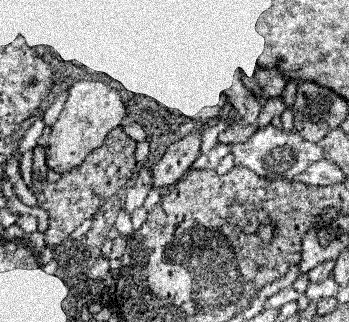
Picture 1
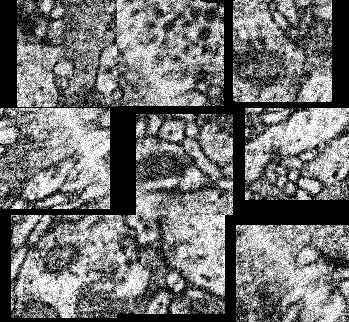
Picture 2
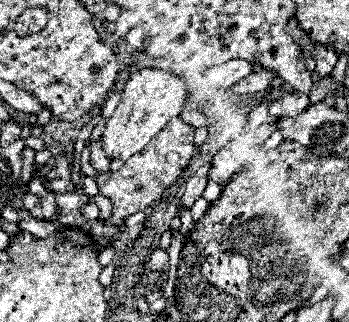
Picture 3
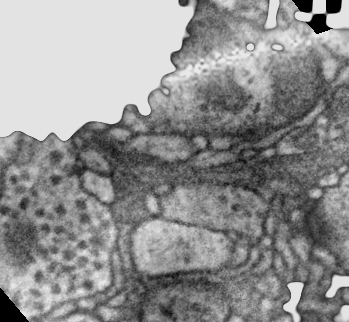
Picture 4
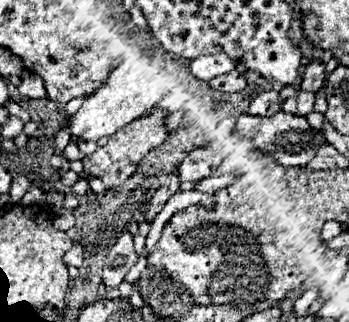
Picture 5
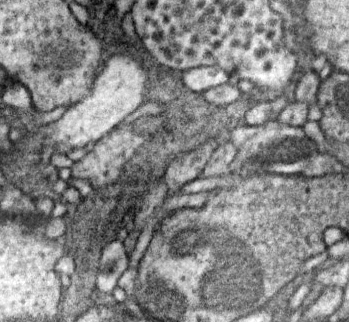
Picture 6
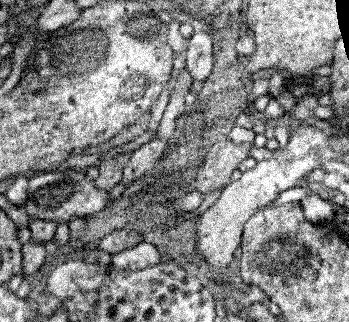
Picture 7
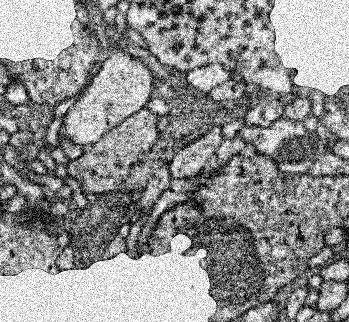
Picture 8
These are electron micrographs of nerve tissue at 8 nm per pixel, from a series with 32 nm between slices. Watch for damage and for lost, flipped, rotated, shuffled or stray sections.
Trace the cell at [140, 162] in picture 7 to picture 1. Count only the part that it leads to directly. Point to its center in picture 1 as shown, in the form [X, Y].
[172, 168]

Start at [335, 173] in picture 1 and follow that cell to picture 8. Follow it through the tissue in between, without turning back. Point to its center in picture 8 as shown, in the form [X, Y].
[328, 164]

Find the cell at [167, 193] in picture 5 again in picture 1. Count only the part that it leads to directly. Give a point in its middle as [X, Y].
[136, 195]

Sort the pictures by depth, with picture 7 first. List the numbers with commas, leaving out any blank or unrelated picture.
7, 2, 6, 5, 8, 4, 3, 1

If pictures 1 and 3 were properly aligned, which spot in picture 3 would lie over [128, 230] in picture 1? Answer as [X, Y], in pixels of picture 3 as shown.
[187, 217]

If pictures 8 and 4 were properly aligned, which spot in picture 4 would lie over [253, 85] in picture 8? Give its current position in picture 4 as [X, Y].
[76, 146]

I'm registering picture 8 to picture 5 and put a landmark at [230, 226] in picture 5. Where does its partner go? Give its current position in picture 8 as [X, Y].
[220, 226]

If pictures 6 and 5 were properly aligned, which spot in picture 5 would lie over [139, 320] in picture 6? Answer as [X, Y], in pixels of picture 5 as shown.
[145, 317]

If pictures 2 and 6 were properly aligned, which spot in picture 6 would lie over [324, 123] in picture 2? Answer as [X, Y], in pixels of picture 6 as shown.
[94, 122]

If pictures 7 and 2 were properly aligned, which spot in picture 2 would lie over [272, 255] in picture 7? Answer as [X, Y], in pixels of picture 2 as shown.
[270, 70]

